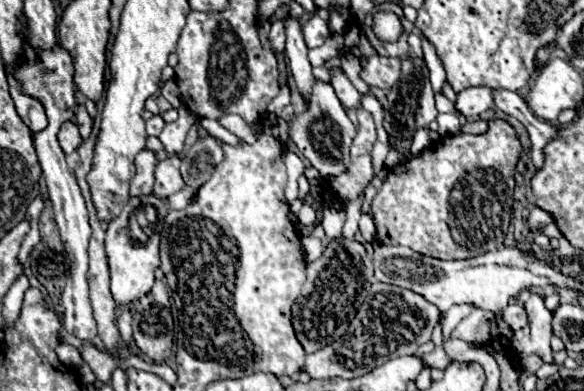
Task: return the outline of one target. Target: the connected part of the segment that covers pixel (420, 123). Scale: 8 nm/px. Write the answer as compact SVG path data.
M408 55L402 59L402 75L398 83L388 91L388 113L384 115L384 129L386 133L396 139L412 139L418 129L428 129L428 125L436 119L438 111L434 105L434 91L428 79L428 67L424 59Z

